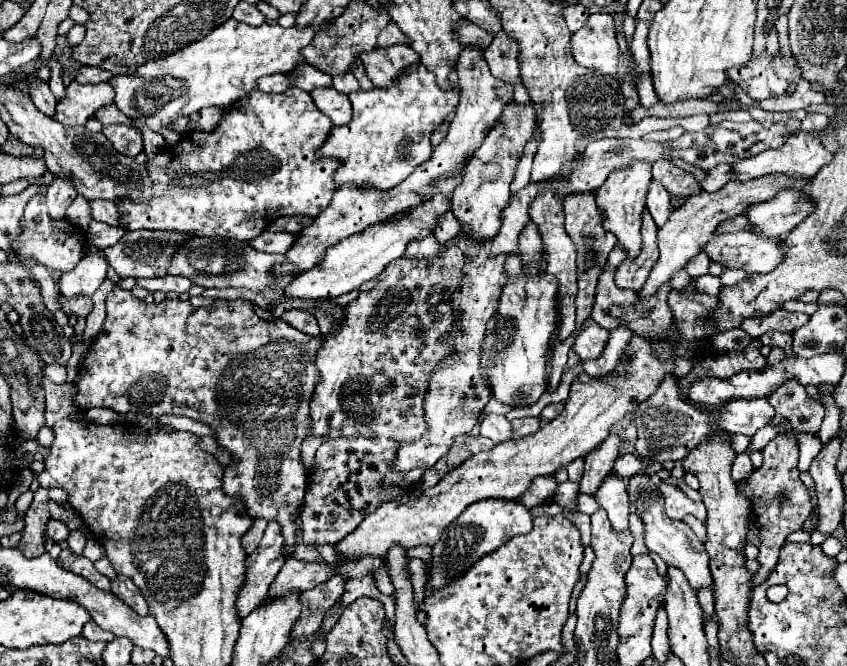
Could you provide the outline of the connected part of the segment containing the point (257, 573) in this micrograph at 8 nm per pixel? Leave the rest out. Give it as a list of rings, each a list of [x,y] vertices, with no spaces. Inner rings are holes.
[[[269,523],[259,547],[247,557],[247,579],[237,599],[241,617],[247,617],[257,605],[263,603],[269,585],[285,561],[287,559],[283,559],[283,535],[279,535],[279,523]]]

